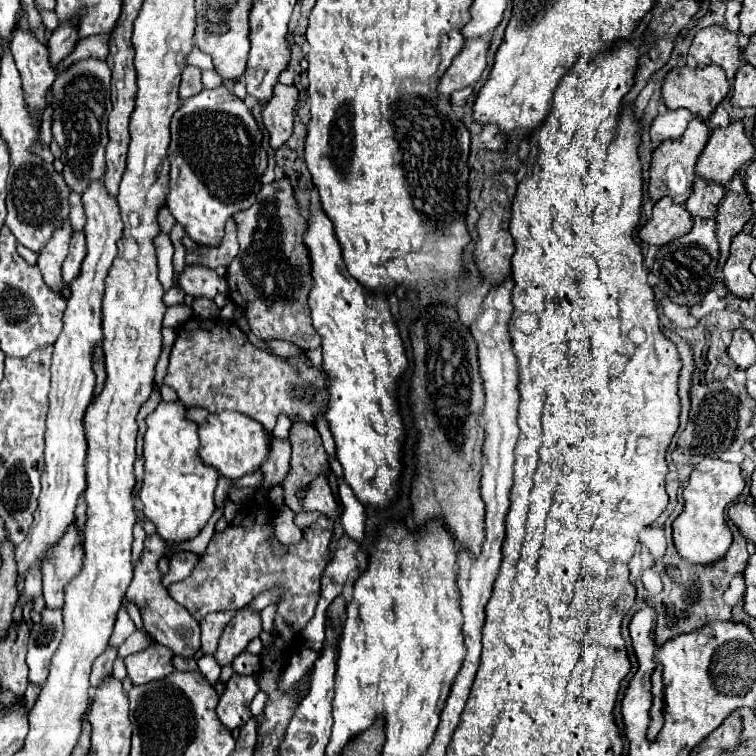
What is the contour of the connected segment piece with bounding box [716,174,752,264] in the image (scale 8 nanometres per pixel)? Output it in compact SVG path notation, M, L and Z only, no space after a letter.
M736 174L730 182L730 190L726 186L726 196L718 204L716 236L718 236L718 242L720 242L720 264L724 264L726 258L728 258L732 236L742 232L744 224L752 218L750 204L752 204L752 200L750 200L748 192L744 190L742 176Z

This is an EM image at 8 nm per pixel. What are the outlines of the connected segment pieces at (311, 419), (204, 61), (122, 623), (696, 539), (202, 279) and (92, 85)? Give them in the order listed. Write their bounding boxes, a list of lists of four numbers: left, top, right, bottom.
[[164,316,328,430],[188,48,214,70],[110,608,136,648],[674,458,744,564],[178,264,228,298],[50,58,112,194]]

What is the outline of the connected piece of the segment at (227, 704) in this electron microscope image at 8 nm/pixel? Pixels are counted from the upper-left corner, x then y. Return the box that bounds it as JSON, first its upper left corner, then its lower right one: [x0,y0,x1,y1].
[216,674,258,730]

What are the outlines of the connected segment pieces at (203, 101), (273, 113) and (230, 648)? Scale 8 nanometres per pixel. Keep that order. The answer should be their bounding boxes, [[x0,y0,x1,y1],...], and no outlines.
[[168,86,266,246],[262,84,298,150],[214,606,262,666]]

